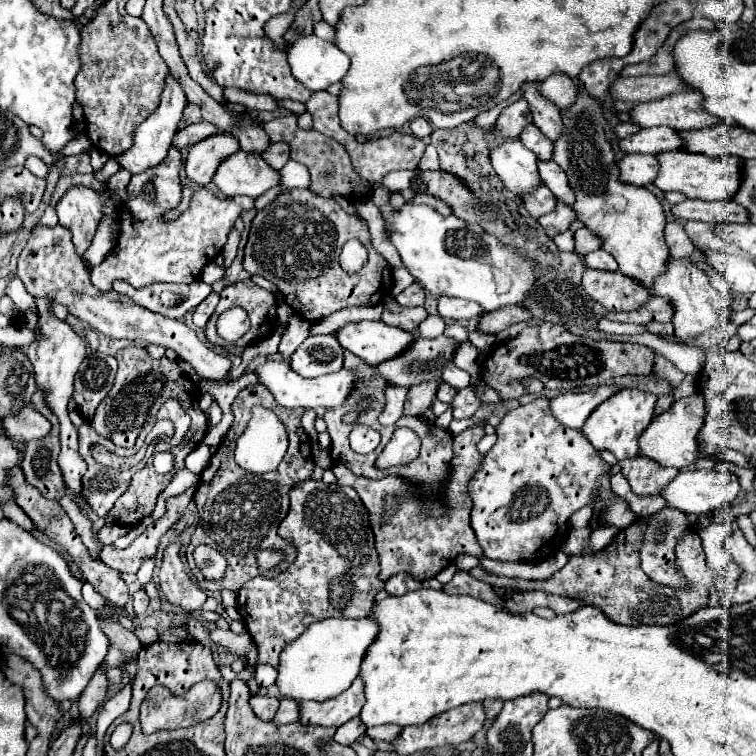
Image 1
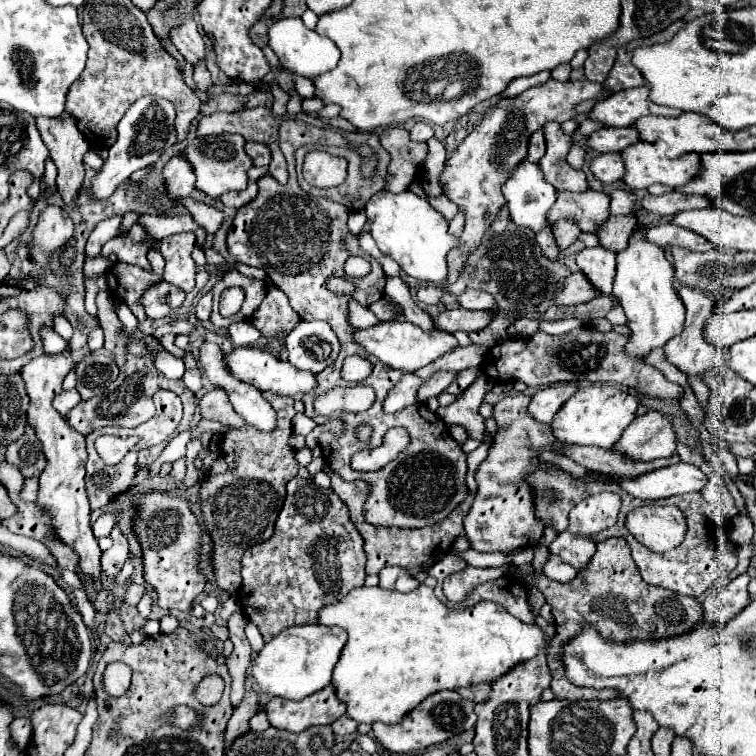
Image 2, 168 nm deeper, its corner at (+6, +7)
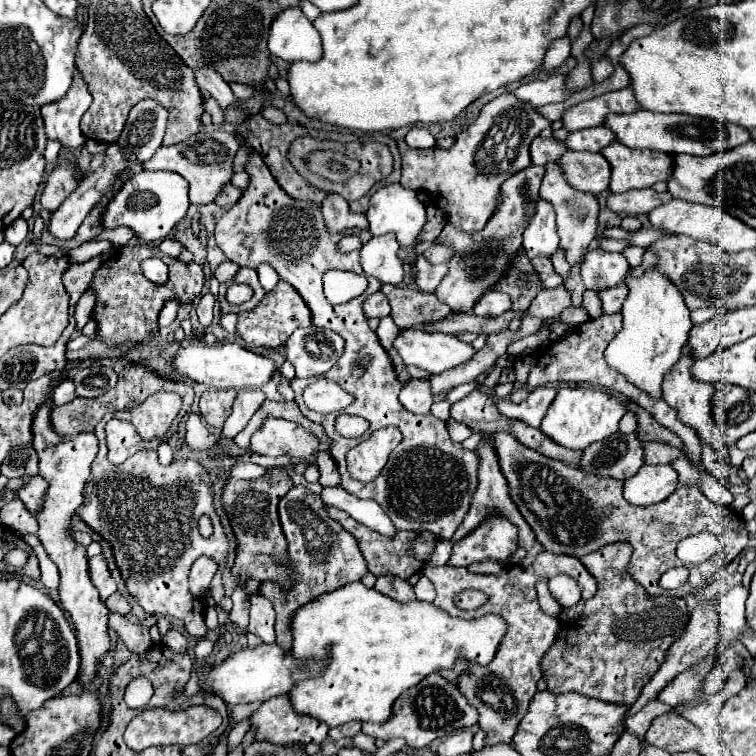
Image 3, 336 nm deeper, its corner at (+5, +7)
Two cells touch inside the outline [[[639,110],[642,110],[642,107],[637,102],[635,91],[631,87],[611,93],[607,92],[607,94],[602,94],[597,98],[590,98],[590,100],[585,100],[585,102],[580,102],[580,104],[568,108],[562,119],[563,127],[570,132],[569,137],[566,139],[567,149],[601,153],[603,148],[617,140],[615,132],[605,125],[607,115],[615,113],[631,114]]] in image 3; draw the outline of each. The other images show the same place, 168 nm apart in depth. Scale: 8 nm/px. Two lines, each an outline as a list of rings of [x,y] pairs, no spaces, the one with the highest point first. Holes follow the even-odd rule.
[[[630,88],[607,92],[590,98],[585,102],[580,102],[576,106],[568,108],[563,116],[563,127],[568,132],[576,132],[584,128],[594,128],[605,125],[607,115],[610,114],[631,114],[642,110],[641,105],[637,102],[635,91]]]
[[[603,125],[570,132],[569,137],[566,139],[566,144],[568,150],[601,153],[603,148],[606,148],[616,140],[615,132]]]

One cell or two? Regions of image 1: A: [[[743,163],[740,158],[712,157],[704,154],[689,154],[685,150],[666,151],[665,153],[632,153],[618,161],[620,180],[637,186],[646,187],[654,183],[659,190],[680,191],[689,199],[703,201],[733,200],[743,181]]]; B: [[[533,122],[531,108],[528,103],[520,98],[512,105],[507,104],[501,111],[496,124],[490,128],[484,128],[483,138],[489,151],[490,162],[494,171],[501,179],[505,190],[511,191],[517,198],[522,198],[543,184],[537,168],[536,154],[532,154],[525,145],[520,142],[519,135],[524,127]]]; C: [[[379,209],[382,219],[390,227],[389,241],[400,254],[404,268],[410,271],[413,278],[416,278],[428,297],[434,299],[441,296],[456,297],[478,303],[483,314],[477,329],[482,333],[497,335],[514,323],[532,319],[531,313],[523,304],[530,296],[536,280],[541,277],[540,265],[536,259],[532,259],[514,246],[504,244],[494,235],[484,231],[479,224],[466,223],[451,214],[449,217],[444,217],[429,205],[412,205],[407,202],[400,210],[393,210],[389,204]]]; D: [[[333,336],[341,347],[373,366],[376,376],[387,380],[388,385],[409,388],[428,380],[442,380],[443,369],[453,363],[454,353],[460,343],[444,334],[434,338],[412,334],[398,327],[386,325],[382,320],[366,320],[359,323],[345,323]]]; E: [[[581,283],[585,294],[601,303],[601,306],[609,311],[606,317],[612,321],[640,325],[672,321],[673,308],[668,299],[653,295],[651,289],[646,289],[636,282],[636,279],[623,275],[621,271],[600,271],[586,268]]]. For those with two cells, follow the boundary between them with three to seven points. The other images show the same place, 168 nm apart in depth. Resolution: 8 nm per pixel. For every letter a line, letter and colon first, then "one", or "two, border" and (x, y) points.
A: two, border (657, 155), (659, 170), (652, 180), (653, 182)
B: two, border (495, 124), (505, 135), (518, 138)
C: two, border (522, 306), (504, 306), (483, 313)
D: two, border (415, 334), (413, 336), (414, 340), (401, 353), (385, 361), (377, 362), (373, 366)
E: two, border (653, 296), (635, 309), (609, 312)

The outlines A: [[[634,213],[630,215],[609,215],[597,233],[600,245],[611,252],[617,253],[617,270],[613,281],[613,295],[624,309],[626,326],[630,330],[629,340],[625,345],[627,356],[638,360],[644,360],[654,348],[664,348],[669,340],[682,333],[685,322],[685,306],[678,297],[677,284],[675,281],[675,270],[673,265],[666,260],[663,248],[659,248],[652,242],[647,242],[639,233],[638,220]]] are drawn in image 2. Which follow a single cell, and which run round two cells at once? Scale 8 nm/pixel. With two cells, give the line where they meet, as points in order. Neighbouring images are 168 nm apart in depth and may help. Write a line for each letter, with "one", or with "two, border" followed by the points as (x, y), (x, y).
A: two, border (637, 230), (629, 236), (626, 247), (616, 252)

